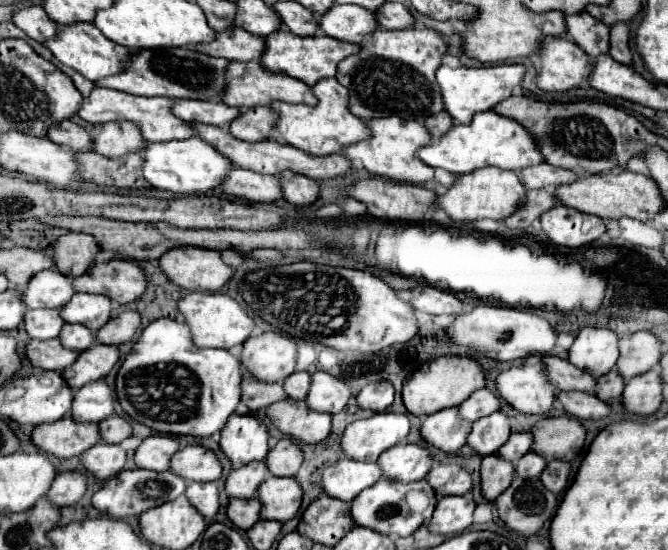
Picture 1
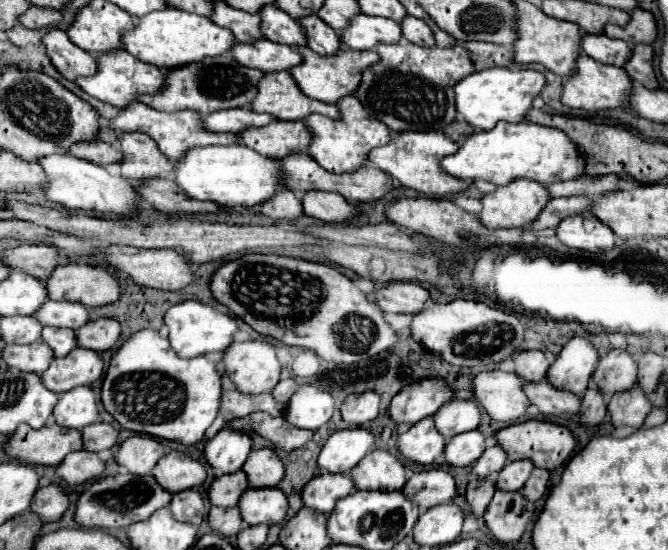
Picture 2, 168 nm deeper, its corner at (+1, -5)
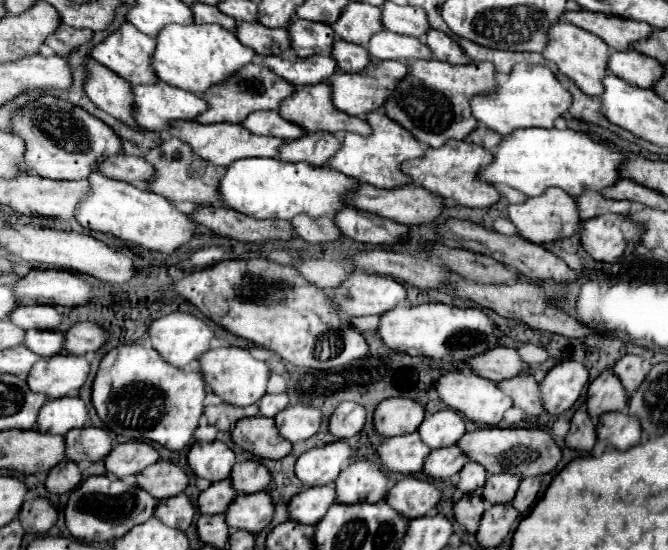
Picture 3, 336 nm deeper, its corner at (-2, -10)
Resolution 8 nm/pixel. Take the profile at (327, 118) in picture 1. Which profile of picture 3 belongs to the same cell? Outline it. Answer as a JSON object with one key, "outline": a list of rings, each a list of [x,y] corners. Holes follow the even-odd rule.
{"outline":[[[372,112],[368,114],[368,124],[372,126],[372,136],[360,136],[360,134],[344,134],[342,148],[338,150],[336,158],[330,160],[330,166],[338,172],[356,178],[362,184],[372,184],[376,188],[400,188],[410,182],[410,178],[400,170],[400,164],[410,158],[422,158],[424,146],[400,124],[390,120],[384,112]]]}

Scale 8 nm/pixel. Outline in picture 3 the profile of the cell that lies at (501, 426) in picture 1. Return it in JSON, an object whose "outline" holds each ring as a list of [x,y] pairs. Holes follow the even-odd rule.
{"outline":[[[456,446],[440,448],[440,450],[432,450],[428,454],[428,458],[424,460],[422,472],[428,478],[448,480],[448,478],[456,476],[466,462],[468,462],[468,458],[460,452],[460,448],[456,448]]]}

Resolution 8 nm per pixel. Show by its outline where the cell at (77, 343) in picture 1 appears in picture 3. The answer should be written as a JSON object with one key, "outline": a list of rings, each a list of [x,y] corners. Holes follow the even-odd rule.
{"outline":[[[26,330],[24,334],[24,344],[30,348],[34,354],[40,358],[50,358],[62,352],[64,344],[64,334],[60,330],[48,330],[48,332],[38,332],[38,330]]]}

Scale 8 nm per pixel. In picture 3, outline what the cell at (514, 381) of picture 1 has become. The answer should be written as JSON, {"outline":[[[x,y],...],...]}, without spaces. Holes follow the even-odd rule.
{"outline":[[[456,370],[456,372],[442,374],[440,380],[434,382],[434,390],[440,402],[460,412],[464,418],[468,418],[478,426],[498,426],[498,422],[502,420],[502,414],[512,406],[512,400],[508,400],[508,396],[504,396],[504,392],[500,392],[492,380],[486,380],[474,372]]]}

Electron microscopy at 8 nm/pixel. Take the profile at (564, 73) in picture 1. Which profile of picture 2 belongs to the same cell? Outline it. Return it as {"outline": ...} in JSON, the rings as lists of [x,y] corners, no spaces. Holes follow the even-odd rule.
{"outline":[[[579,55],[575,63],[575,73],[565,77],[563,89],[561,89],[561,101],[567,107],[585,109],[585,111],[601,111],[601,109],[613,109],[613,107],[627,107],[625,99],[629,95],[631,81],[619,67],[613,65],[601,65],[595,63],[589,55]]]}

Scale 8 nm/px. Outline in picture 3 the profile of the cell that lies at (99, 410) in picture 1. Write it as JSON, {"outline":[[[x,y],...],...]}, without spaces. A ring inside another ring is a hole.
{"outline":[[[64,396],[60,400],[48,400],[38,414],[38,430],[46,434],[60,434],[82,428],[88,422],[88,410],[80,398]]]}

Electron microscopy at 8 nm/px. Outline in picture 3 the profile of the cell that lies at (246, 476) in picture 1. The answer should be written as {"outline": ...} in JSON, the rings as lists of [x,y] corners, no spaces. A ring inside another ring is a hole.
{"outline":[[[220,480],[210,484],[208,490],[200,492],[198,496],[198,510],[200,514],[224,514],[228,504],[234,500],[236,492],[230,486],[230,480]]]}

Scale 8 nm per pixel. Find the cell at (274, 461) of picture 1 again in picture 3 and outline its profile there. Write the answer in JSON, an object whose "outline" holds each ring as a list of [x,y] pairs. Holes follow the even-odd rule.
{"outline":[[[246,460],[246,462],[236,462],[232,466],[232,488],[240,494],[254,494],[262,492],[268,482],[270,482],[270,472],[268,468],[258,462],[258,460]]]}

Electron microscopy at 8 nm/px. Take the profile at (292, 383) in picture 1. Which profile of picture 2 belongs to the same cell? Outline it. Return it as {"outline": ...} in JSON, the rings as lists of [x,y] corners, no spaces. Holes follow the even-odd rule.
{"outline":[[[287,377],[287,379],[283,379],[283,381],[279,381],[277,383],[277,387],[273,389],[273,397],[281,403],[281,405],[287,405],[289,403],[289,399],[293,397],[293,393],[297,391],[297,381],[293,379],[293,377]]]}

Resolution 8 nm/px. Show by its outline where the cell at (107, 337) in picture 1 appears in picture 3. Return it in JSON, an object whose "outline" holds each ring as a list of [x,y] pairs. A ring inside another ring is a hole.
{"outline":[[[78,322],[64,332],[64,350],[74,356],[84,356],[88,352],[96,352],[106,340],[108,334],[100,326],[92,322]]]}

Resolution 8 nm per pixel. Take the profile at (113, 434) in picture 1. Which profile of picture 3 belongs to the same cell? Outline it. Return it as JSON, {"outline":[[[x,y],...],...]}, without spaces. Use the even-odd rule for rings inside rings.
{"outline":[[[84,426],[84,428],[74,428],[64,434],[66,442],[66,458],[72,462],[96,462],[108,456],[112,450],[112,438],[108,436],[106,430],[94,428],[94,426]]]}

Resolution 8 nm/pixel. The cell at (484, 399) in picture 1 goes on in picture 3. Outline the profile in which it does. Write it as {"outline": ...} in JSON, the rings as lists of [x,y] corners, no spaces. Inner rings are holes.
{"outline":[[[446,408],[428,414],[420,424],[418,432],[420,432],[420,440],[424,440],[428,448],[444,448],[444,446],[454,446],[460,440],[460,436],[464,436],[466,424],[456,410]]]}

